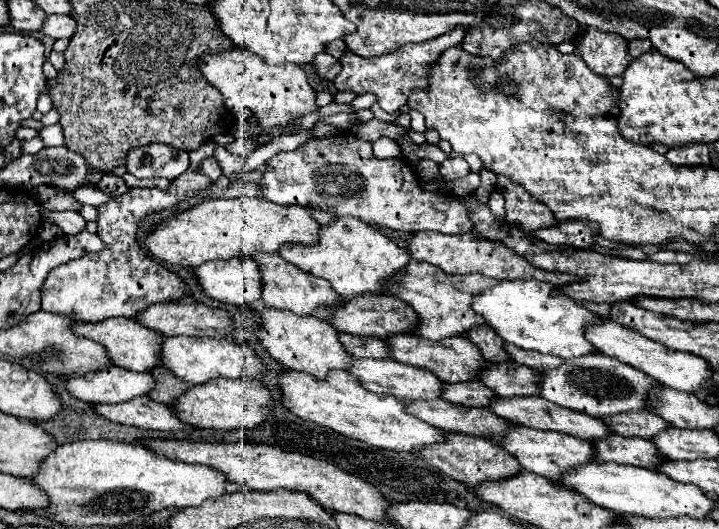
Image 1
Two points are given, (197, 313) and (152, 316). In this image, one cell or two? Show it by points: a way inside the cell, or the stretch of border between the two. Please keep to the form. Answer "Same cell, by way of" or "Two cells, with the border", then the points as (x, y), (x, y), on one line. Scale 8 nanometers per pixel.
Same cell, by way of (156, 313)

